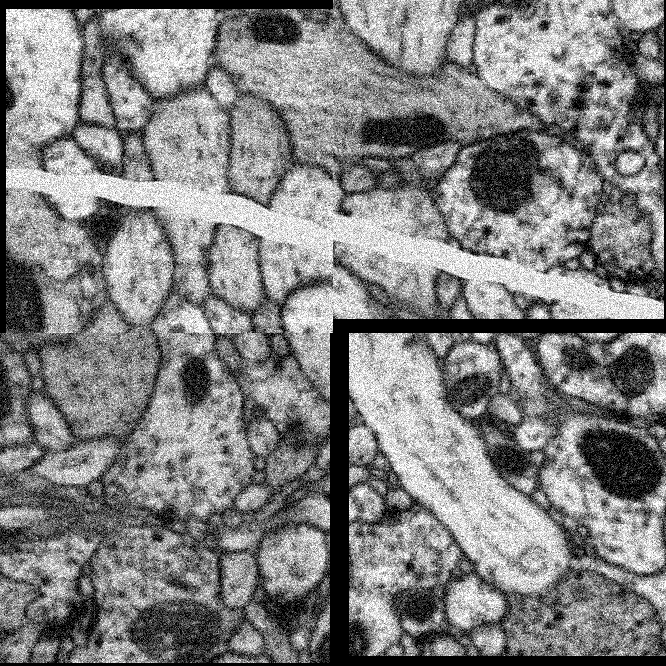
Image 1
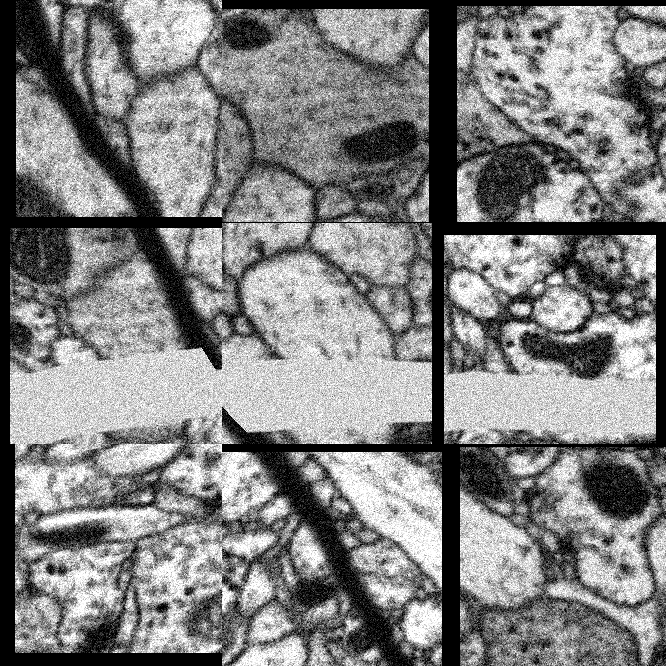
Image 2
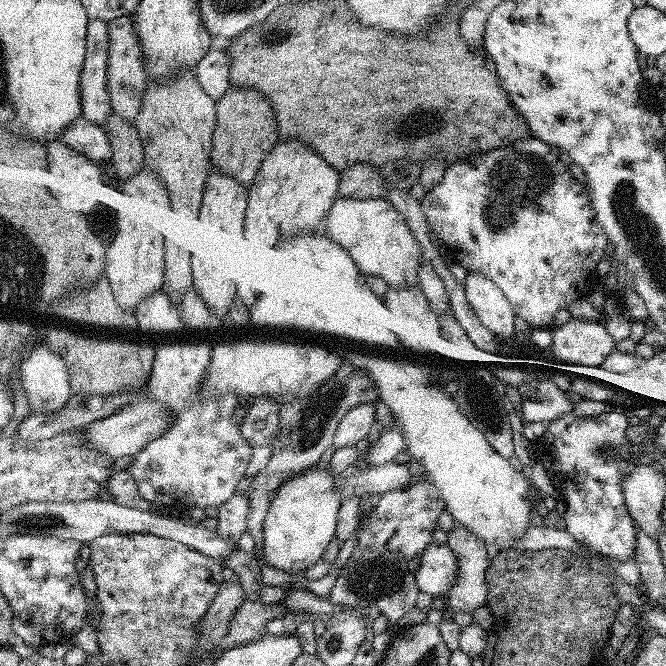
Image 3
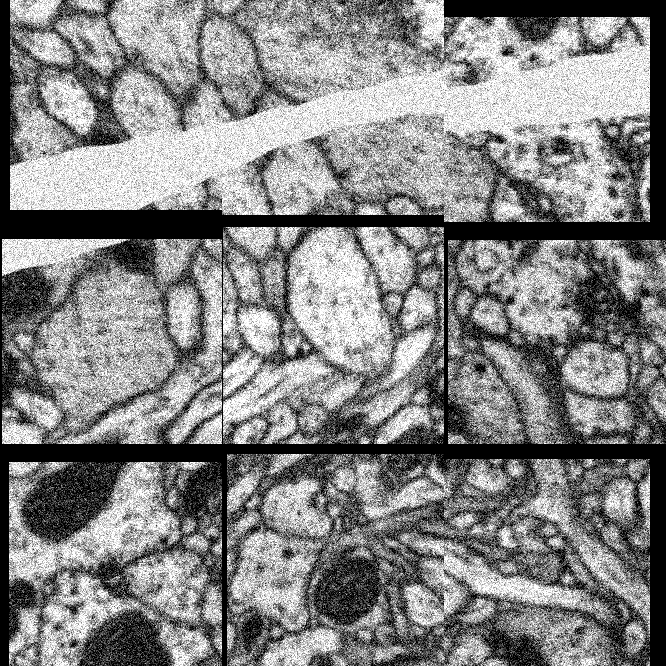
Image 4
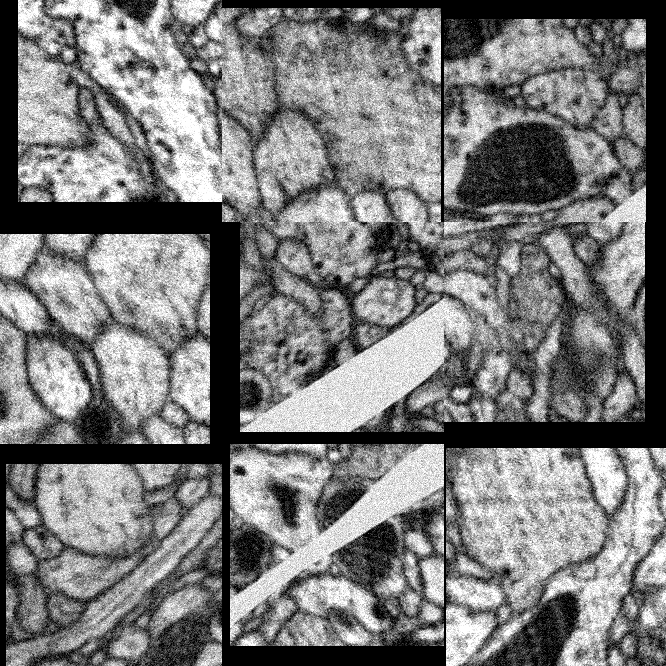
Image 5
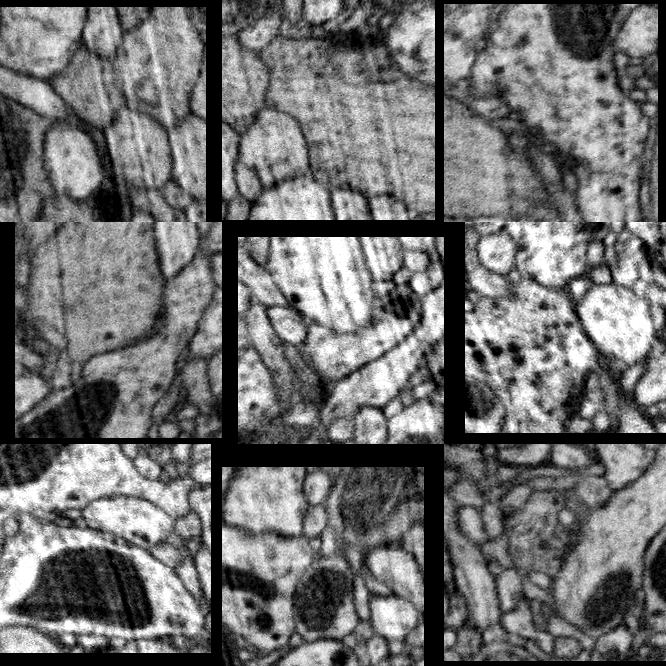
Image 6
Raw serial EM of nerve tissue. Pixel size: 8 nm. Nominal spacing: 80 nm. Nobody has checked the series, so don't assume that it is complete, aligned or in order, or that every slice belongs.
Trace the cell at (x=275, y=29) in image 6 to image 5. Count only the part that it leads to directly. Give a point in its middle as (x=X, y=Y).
(x=255, y=25)

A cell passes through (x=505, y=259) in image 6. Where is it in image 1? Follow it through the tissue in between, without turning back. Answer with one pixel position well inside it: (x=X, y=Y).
(x=490, y=304)

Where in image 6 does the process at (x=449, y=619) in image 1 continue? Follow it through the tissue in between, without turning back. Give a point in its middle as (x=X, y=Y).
(x=391, y=618)

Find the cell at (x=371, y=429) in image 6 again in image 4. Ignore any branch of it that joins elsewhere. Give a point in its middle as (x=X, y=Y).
(x=375, y=500)

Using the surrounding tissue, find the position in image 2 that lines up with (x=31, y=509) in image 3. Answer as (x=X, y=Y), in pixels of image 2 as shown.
(x=74, y=519)

